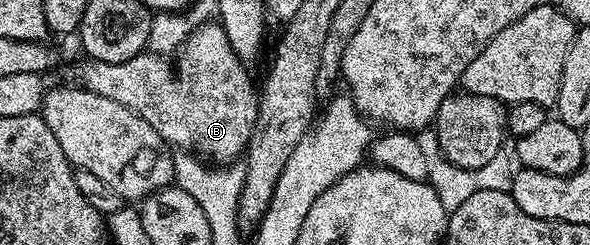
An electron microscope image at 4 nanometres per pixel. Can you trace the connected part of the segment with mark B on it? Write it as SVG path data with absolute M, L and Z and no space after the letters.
M206 22L196 28L185 39L175 59L177 72L165 61L168 59L164 55L148 50L127 62L114 64L81 58L73 68L72 83L91 94L111 98L119 102L119 106L127 106L127 110L139 114L139 118L143 118L143 122L147 122L147 126L151 126L151 130L155 130L155 134L159 134L159 138L163 138L166 144L182 153L196 154L217 166L228 166L240 161L249 146L257 121L259 100L255 95L255 84L253 88L253 80L245 69L248 67L237 57L235 50L231 50L231 42L227 40L227 34L221 29L220 23Z

